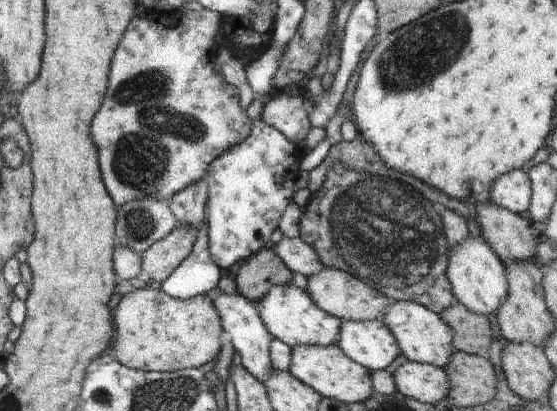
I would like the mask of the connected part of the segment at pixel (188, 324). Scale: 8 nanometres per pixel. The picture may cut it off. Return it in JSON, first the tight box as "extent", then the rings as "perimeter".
{"extent":[108,289,221,373],"perimeter":[[[158,289],[133,290],[119,300],[112,320],[114,333],[108,353],[135,370],[169,373],[198,369],[221,352],[221,319],[207,295],[177,299]]]}

